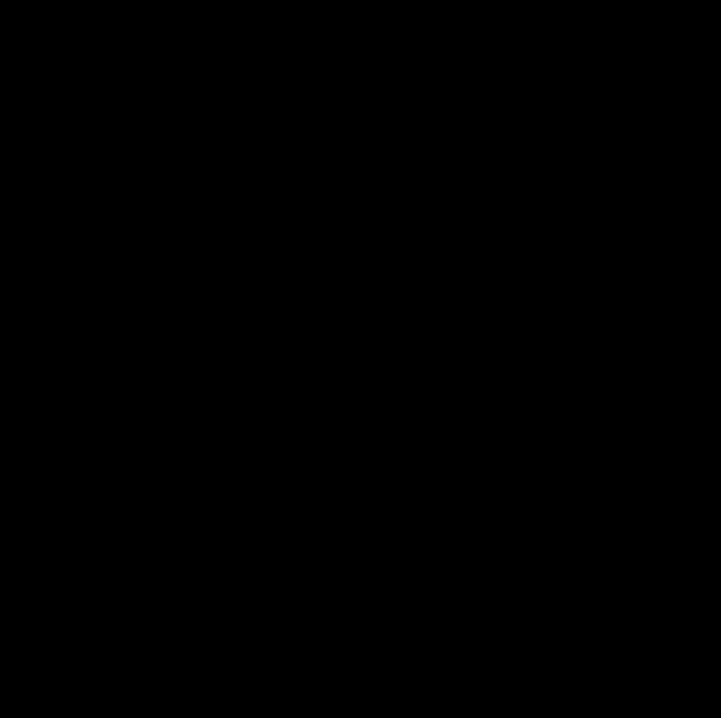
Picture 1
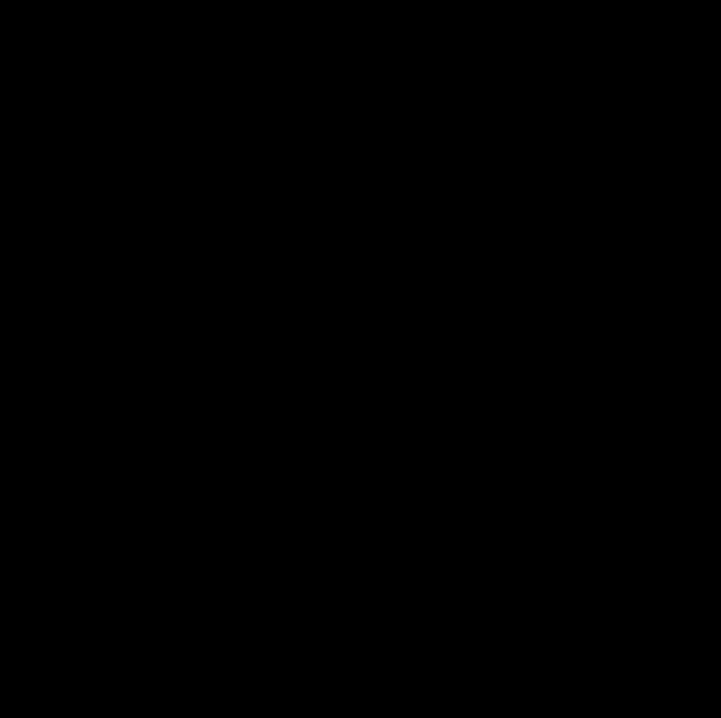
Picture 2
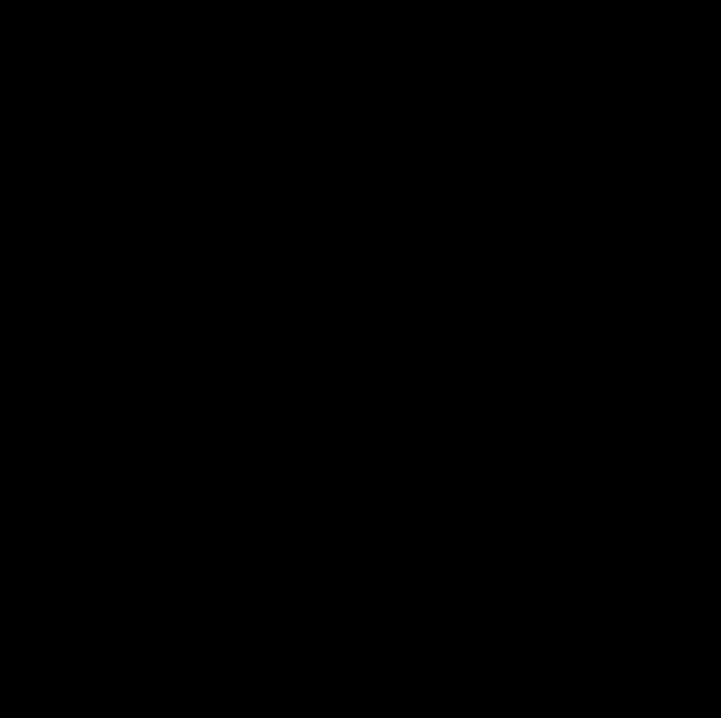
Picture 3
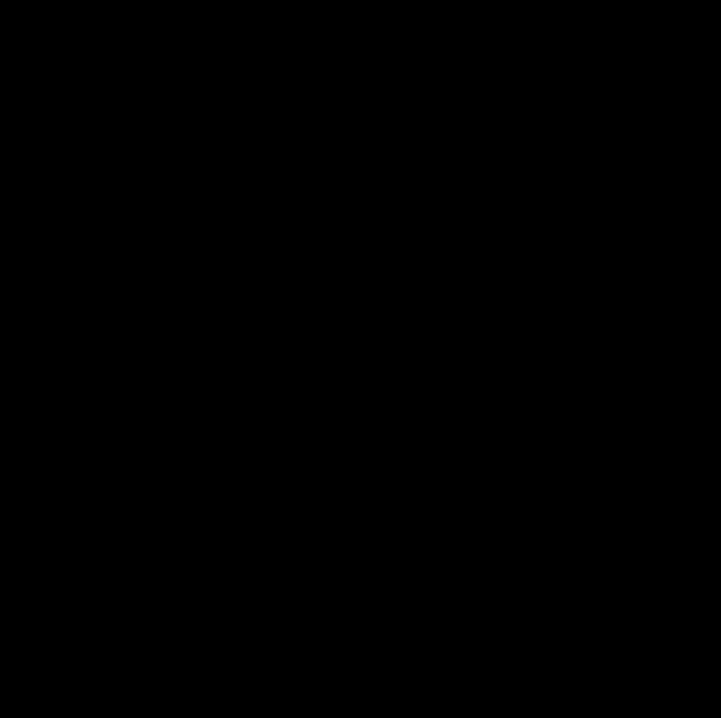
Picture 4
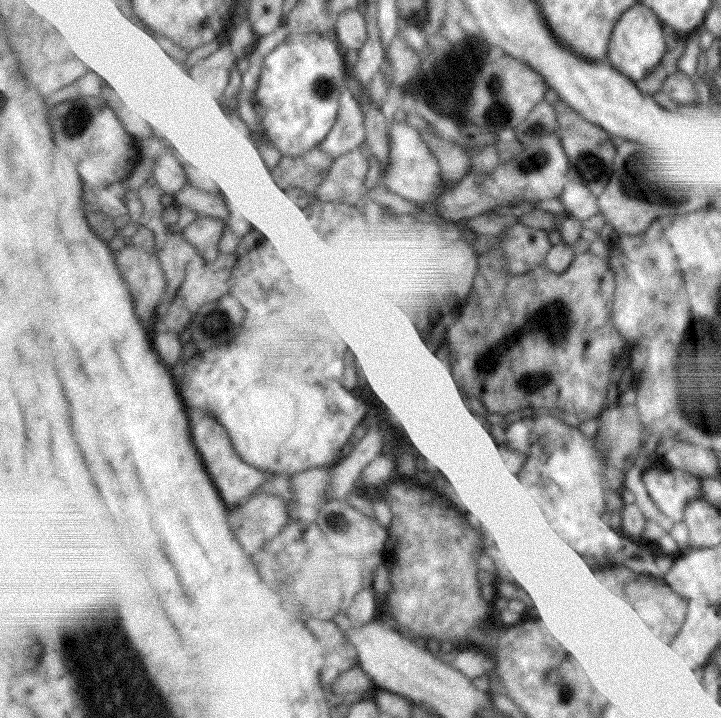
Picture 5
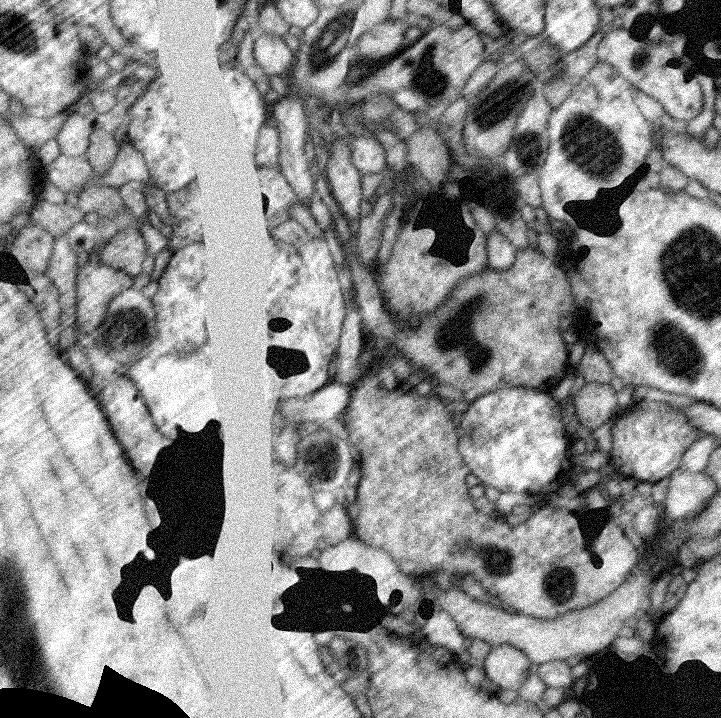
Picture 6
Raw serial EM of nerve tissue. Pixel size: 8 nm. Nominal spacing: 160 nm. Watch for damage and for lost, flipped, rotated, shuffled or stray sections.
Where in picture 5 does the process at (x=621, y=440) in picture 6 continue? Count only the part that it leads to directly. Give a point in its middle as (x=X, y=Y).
(x=670, y=489)

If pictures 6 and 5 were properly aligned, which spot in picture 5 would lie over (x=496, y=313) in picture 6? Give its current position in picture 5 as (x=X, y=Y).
(x=547, y=331)

